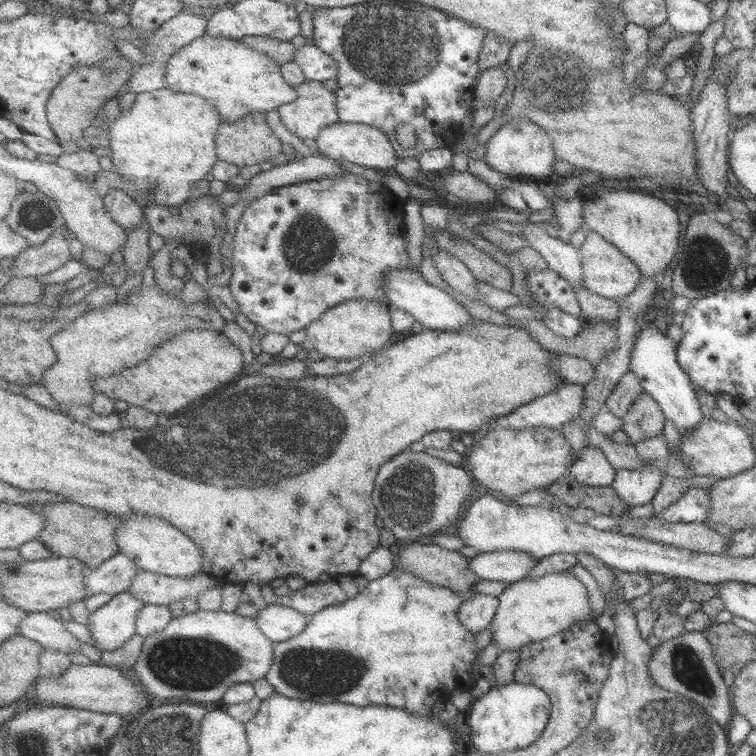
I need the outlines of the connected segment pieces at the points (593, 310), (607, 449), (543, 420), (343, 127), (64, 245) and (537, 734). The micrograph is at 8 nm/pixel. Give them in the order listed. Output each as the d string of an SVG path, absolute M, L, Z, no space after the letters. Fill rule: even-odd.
M585 287L575 289L582 308L583 319L603 320L615 324L619 314L619 304L616 300L593 294Z
M591 424L586 431L588 432L589 446L600 448L613 470L641 472L644 462L638 458L634 445L615 443L608 438L609 435L597 432Z
M562 382L555 392L536 398L507 416L498 417L496 428L525 430L526 428L559 429L564 424L575 420L584 407L584 386Z
M337 123L323 129L320 132L319 138L315 140L319 152L329 158L347 162L354 162L362 167L372 168L386 173L392 172L397 163L400 162L400 157L397 154L396 148L389 140L388 133L383 130L371 127L369 124L362 123Z
M65 224L57 228L43 245L27 247L12 266L9 275L13 277L37 277L55 272L74 260L71 252L72 230Z
M515 680L507 686L492 686L488 693L472 704L467 720L470 749L484 754L499 754L528 748L544 735L551 712L552 697L535 684L521 684Z

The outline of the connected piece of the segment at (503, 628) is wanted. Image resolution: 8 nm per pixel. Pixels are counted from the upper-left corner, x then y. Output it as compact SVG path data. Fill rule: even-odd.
M554 572L541 578L527 578L511 583L499 596L500 608L490 624L491 641L504 652L520 650L526 644L545 640L563 632L579 621L593 620L589 592L573 573Z

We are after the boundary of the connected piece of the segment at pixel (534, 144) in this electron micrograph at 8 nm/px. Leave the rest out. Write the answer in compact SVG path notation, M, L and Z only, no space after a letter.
M513 119L502 128L485 145L483 157L493 170L509 176L551 176L553 162L556 160L556 147L552 136L540 125L523 119Z

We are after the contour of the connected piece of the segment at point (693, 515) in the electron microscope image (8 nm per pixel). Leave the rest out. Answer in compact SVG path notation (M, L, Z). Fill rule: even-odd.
M693 487L687 489L679 500L673 502L667 509L653 513L653 519L663 523L705 523L709 513L709 494L702 489Z

